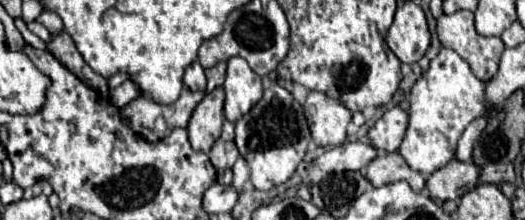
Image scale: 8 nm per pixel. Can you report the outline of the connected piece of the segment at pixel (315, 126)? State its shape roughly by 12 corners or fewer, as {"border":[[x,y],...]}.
{"border":[[320,91],[302,107],[316,145],[346,141],[352,113]]}

